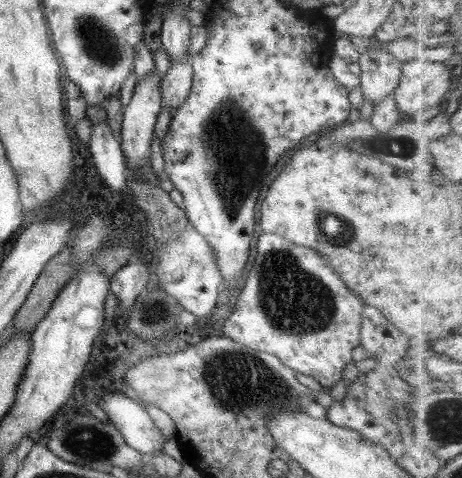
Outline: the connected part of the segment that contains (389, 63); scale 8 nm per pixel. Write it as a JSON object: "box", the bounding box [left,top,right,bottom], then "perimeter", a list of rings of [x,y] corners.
{"box":[358,43,402,106],"perimeter":[[[378,43],[361,52],[358,63],[363,100],[366,99],[375,106],[397,87],[402,63]]]}

